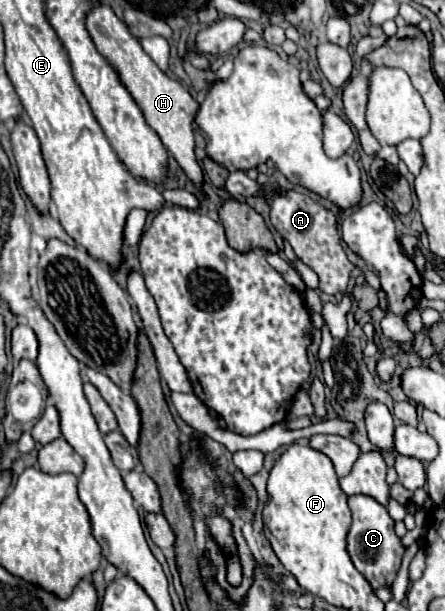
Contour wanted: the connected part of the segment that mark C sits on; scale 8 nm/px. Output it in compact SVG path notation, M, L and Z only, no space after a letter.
M364 494L350 496L348 506L352 510L352 526L348 530L346 548L348 548L352 564L374 588L392 586L392 582L400 570L402 556L404 556L402 540L394 532L394 520L390 518L386 506L382 506L380 502L376 502L370 496L364 496Z

